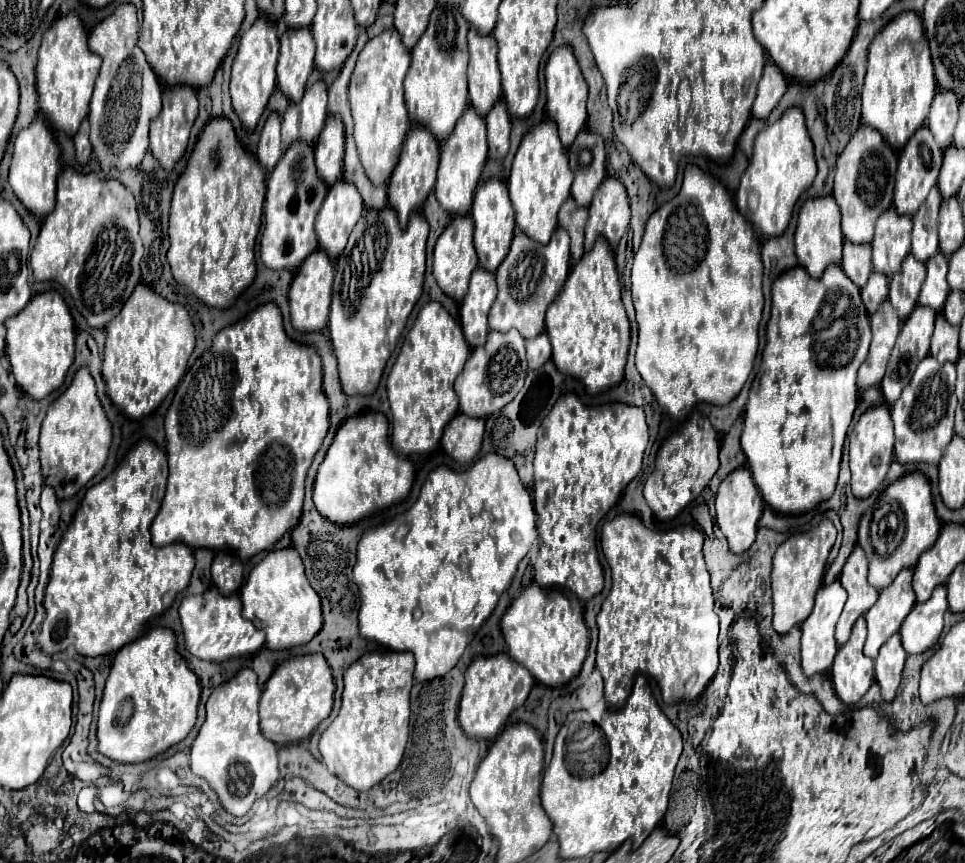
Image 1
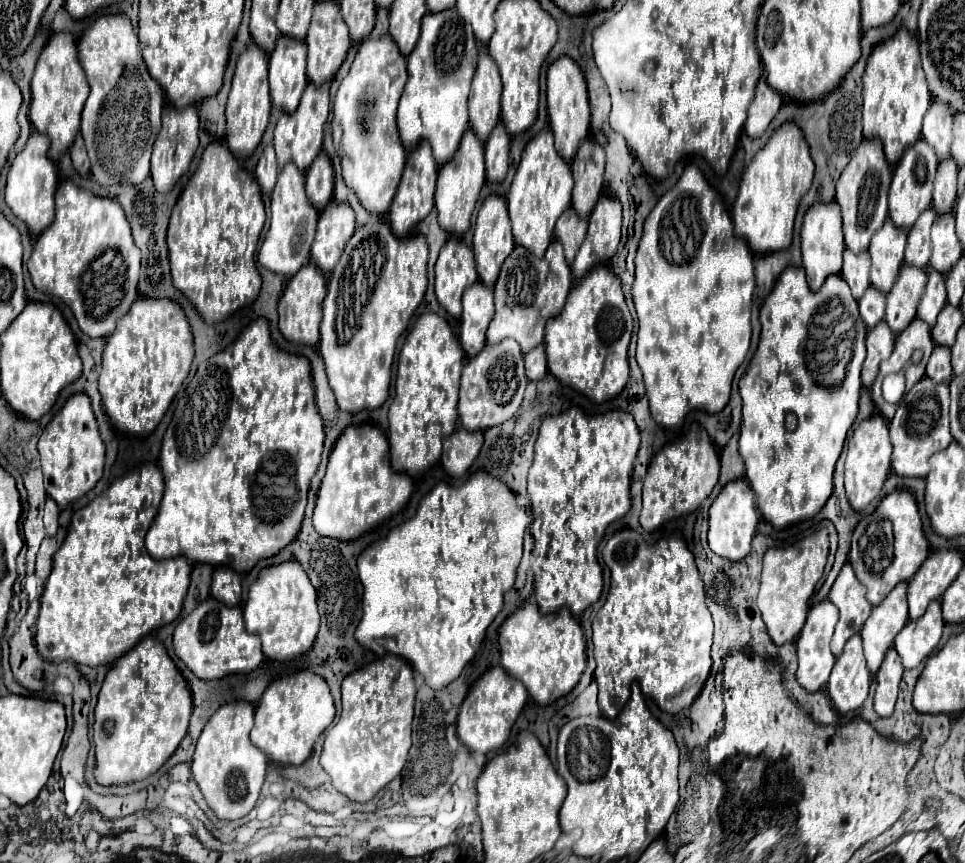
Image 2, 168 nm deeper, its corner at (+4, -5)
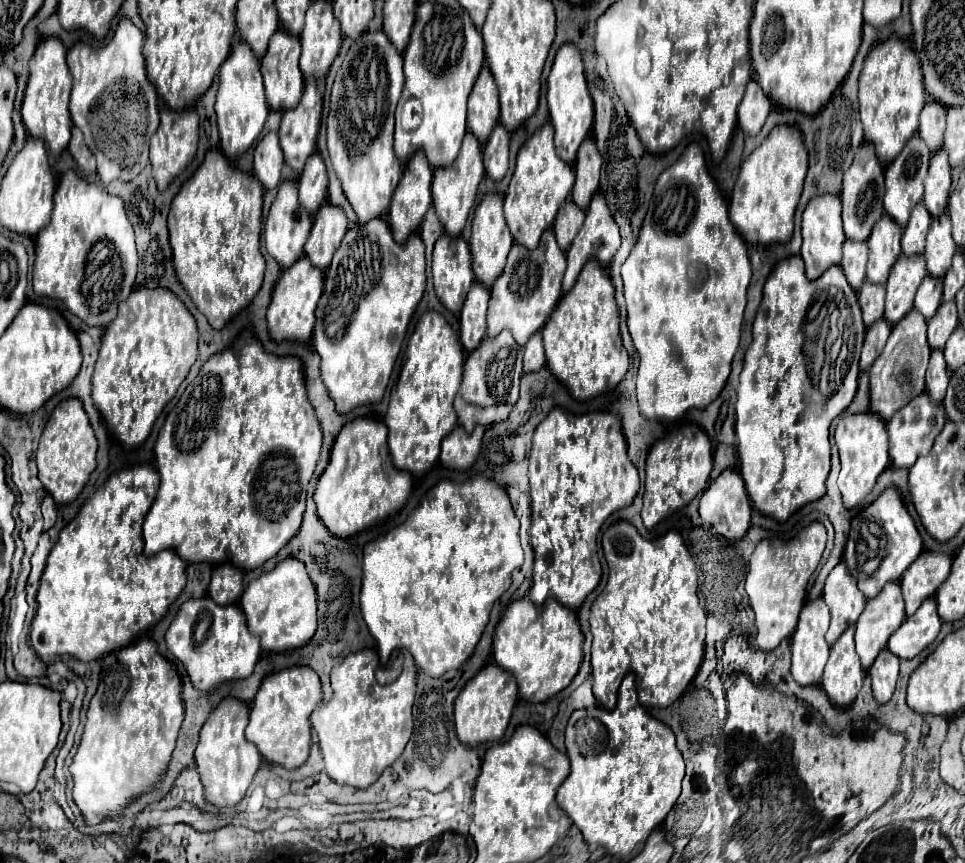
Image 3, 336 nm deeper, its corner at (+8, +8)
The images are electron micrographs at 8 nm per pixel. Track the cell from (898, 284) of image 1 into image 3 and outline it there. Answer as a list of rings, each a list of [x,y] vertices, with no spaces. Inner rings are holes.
[[[922,255],[898,257],[894,267],[890,269],[890,277],[886,283],[886,321],[894,325],[912,309],[916,289],[926,273],[926,261]]]

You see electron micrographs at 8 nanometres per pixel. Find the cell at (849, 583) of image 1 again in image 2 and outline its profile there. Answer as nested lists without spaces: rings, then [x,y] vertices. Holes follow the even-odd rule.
[[[844,564],[842,572],[838,574],[828,600],[838,608],[838,624],[832,636],[832,654],[840,656],[846,640],[860,632],[862,624],[870,616],[870,602],[866,600],[866,590],[854,574],[850,564]]]

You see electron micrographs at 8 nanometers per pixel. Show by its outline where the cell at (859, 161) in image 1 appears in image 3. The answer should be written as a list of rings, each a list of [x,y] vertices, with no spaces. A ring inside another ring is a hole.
[[[862,143],[856,151],[856,157],[848,171],[842,177],[842,221],[846,239],[852,241],[866,241],[874,223],[882,215],[882,193],[884,193],[884,167],[878,161],[872,143]]]

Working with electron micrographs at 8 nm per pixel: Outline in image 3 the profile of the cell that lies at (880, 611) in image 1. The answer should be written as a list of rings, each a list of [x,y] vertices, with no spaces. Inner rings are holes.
[[[890,581],[878,597],[866,601],[866,609],[856,621],[856,651],[864,669],[874,663],[874,657],[888,645],[890,635],[904,619],[902,589],[896,581]]]

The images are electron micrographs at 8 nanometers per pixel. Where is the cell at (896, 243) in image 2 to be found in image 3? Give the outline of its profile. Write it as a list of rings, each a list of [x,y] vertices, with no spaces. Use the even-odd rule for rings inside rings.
[[[882,213],[882,219],[874,225],[866,241],[870,249],[866,265],[868,281],[886,283],[892,265],[900,257],[900,237],[902,237],[900,225],[896,225],[888,213]]]

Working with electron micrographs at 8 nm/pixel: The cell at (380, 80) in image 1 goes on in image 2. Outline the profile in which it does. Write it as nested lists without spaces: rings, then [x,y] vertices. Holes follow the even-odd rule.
[[[390,36],[368,38],[352,62],[348,76],[342,80],[334,100],[332,136],[340,156],[346,186],[358,194],[358,200],[370,214],[382,216],[390,208],[394,190],[402,178],[406,150],[398,138],[396,108],[406,84],[406,60]]]

